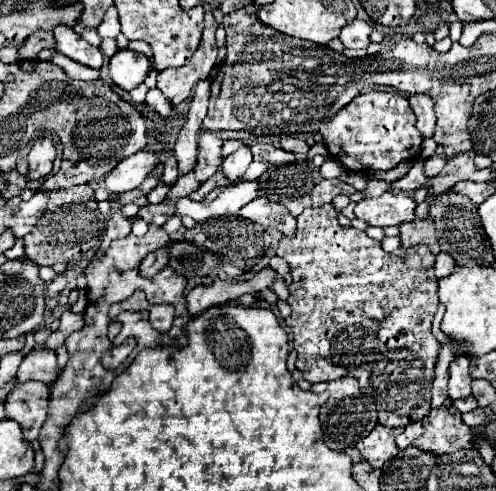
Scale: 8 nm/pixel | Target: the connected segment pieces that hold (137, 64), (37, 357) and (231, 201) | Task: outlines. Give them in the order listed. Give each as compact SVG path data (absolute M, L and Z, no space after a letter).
M129 49L117 51L109 59L109 77L123 91L131 91L139 83L143 83L147 73L149 73L149 59L135 51Z
M35 349L31 351L19 371L17 371L17 381L41 381L45 385L53 385L57 381L57 375L59 375L59 367L57 367L57 355L55 351L49 351L49 349Z
M239 181L225 191L221 191L211 203L195 203L189 201L187 197L181 197L176 204L175 215L183 217L189 215L195 221L219 217L219 215L237 215L241 207L245 207L249 201L253 201L259 195L259 185L257 181Z

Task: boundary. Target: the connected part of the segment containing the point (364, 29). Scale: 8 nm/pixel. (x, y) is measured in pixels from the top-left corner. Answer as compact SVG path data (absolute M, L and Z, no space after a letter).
M355 19L353 23L349 23L341 29L339 39L347 49L367 49L369 35L371 35L371 27L365 21Z

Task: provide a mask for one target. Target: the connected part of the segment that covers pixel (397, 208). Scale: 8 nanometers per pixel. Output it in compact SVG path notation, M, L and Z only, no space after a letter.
M383 193L381 197L359 201L355 215L375 227L401 225L415 219L415 201L407 193Z

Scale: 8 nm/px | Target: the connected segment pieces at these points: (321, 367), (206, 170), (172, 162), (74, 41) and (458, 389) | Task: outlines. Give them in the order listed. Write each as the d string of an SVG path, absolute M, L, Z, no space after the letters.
M323 205L317 209L305 209L299 217L297 217L297 237L289 239L283 237L279 247L277 247L277 255L283 257L289 267L291 267L291 275L293 281L289 285L289 299L287 303L291 305L291 315L285 319L287 327L293 333L293 347L299 353L297 359L297 369L303 373L303 379L307 379L309 383L319 383L319 381L333 381L337 377L343 375L351 375L359 381L361 391L373 399L377 413L379 413L379 423L387 425L387 427L407 427L415 421L421 421L425 415L429 415L431 411L431 383L433 383L433 371L435 371L435 361L437 361L437 351L441 349L441 343L433 337L431 333L431 321L437 309L437 279L433 275L433 263L435 263L435 255L431 255L431 251L425 245L415 245L409 249L397 247L393 253L385 253L381 249L379 241L373 241L365 235L365 231L357 231L353 227L341 227L337 221L337 211L333 205Z
M211 131L199 133L199 163L195 171L195 177L199 183L205 183L207 179L211 179L219 169L219 165L223 163L221 147L223 147L223 139L217 137L215 133Z
M173 155L169 159L163 159L163 177L161 177L161 181L169 187L175 185L175 181L177 181L177 159Z
M55 27L53 33L55 33L55 41L57 41L55 51L67 55L69 59L73 59L73 61L77 61L81 65L101 69L105 57L103 57L99 47L89 45L81 35L77 35L69 27Z
M457 357L451 367L451 379L449 379L449 397L451 399L463 399L471 395L471 375L469 375L469 359Z

